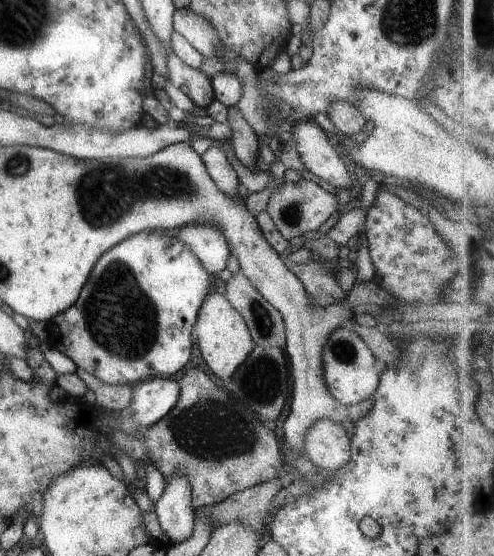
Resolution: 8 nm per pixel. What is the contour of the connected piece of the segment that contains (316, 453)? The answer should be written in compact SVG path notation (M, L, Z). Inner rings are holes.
M319 418L304 435L304 454L322 473L340 470L351 457L345 428L331 418Z

